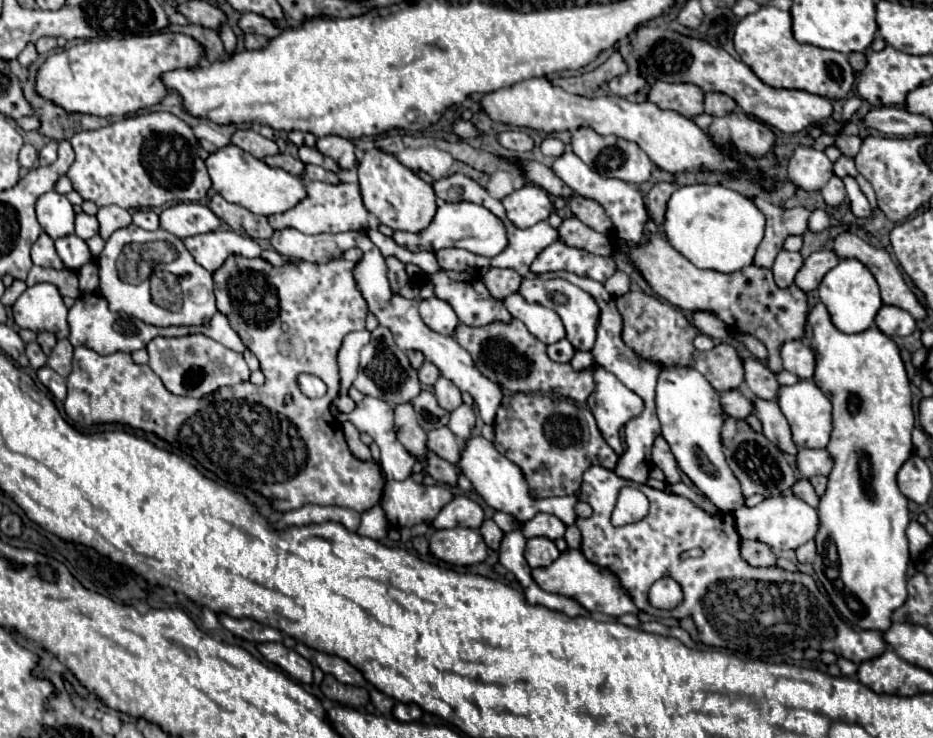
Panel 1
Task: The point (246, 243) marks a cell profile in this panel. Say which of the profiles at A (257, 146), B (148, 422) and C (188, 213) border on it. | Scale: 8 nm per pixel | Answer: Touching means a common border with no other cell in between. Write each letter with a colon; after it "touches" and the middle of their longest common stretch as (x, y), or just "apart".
A: apart
B: touches (235, 254)
C: touches (203, 233)

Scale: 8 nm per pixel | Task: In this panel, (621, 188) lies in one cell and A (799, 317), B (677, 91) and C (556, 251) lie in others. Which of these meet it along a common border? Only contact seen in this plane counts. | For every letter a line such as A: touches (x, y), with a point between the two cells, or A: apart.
A: touches (635, 245)
B: apart
C: apart

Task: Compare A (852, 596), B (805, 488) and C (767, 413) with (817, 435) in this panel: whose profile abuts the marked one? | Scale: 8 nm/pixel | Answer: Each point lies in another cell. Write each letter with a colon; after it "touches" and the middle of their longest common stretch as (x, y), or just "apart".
A: touches (831, 408)
B: apart
C: touches (788, 424)

